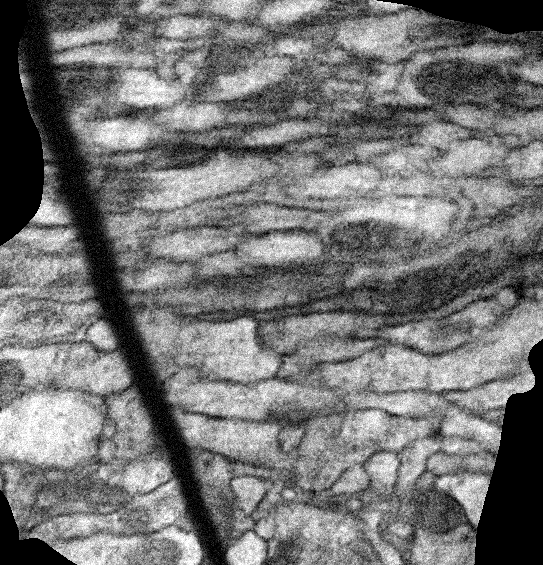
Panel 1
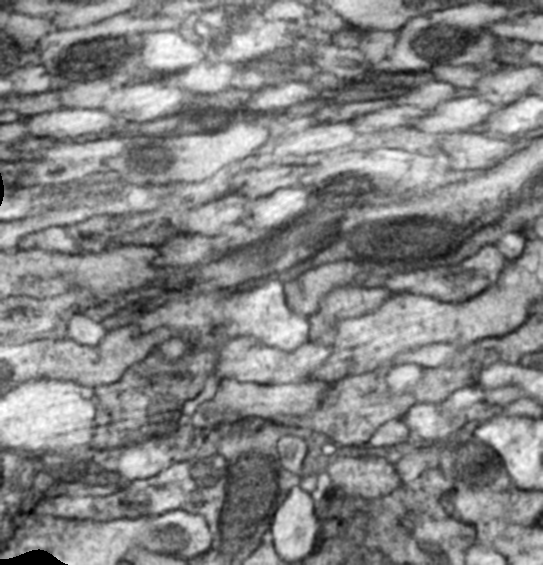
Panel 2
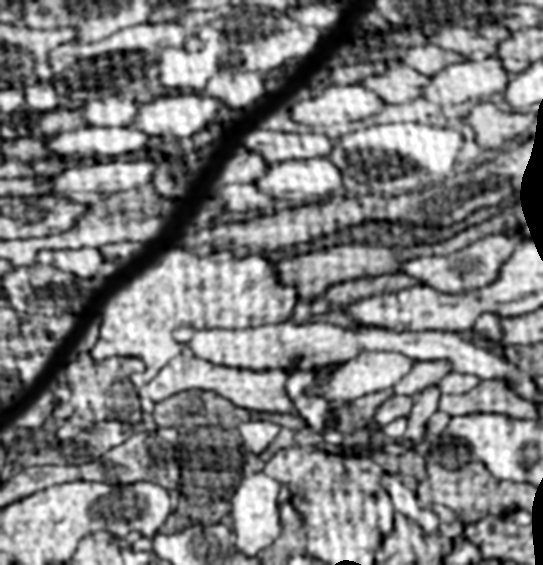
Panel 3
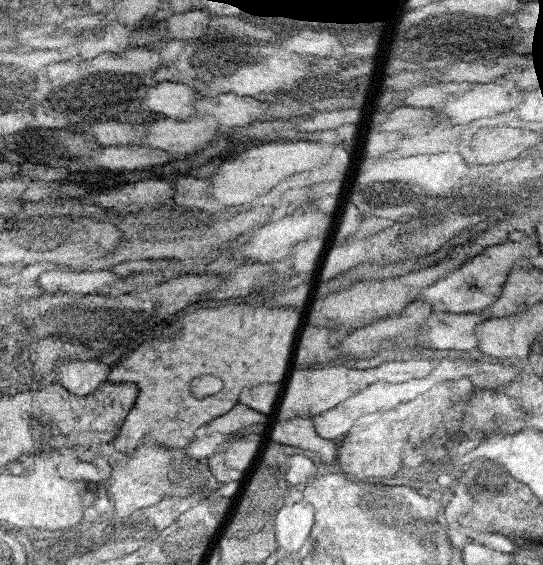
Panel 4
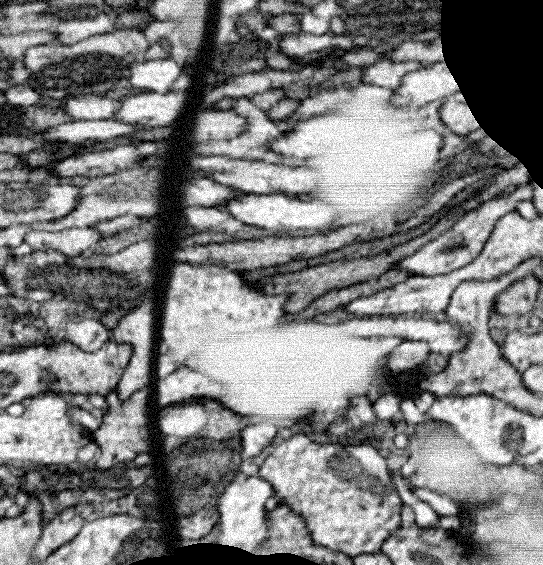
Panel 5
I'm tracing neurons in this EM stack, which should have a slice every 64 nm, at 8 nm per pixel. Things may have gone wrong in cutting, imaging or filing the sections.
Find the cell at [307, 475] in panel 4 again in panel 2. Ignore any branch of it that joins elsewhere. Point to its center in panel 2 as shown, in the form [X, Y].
[293, 450]

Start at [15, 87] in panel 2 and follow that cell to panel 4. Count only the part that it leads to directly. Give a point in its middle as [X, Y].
[46, 116]

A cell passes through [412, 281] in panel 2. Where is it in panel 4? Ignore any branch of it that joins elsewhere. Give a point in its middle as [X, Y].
[471, 290]

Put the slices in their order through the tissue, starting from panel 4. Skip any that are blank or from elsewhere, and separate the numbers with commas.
4, 5, 3, 1, 2

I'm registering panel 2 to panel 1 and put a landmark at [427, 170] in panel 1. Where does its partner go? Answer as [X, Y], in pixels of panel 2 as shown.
[422, 127]

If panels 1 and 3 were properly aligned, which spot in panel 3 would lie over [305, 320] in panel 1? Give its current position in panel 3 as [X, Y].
[319, 255]

